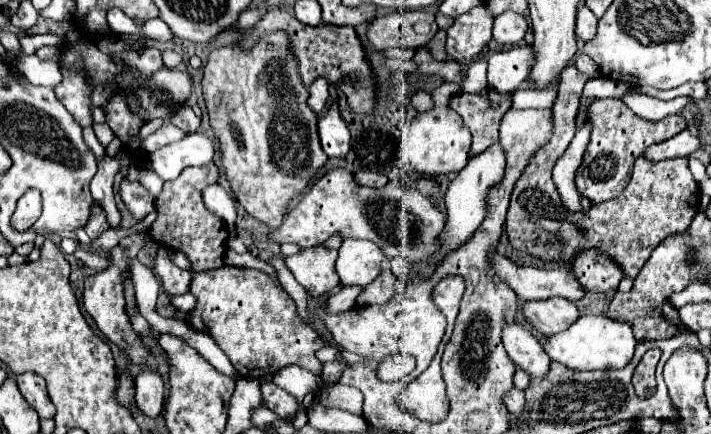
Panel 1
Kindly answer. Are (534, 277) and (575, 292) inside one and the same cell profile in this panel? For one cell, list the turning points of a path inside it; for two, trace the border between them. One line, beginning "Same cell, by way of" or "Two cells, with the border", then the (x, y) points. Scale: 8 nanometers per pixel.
Same cell, by way of (555, 279)

